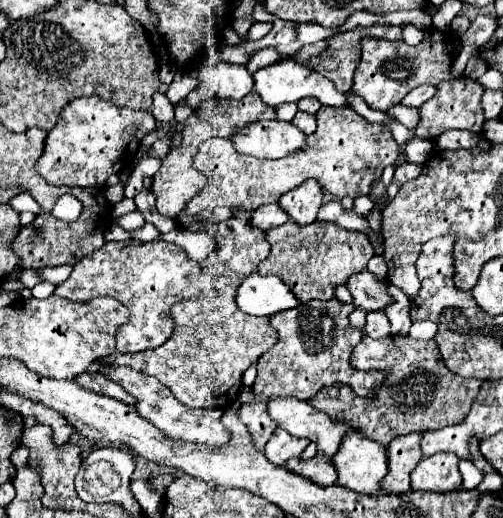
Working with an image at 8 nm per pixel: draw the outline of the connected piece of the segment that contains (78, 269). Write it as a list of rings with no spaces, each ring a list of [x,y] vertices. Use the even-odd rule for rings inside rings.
[[[138,239],[108,241],[104,249],[78,261],[70,277],[56,287],[56,295],[72,303],[86,303],[96,297],[114,297],[130,309],[130,321],[116,333],[116,349],[120,353],[138,353],[156,349],[172,335],[174,323],[170,319],[170,305],[182,299],[196,297],[198,277],[202,267],[188,259],[186,253],[168,241],[144,243]]]

